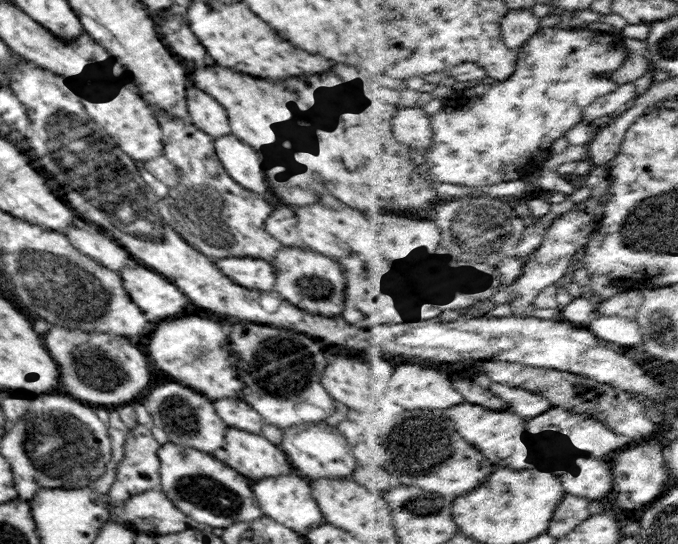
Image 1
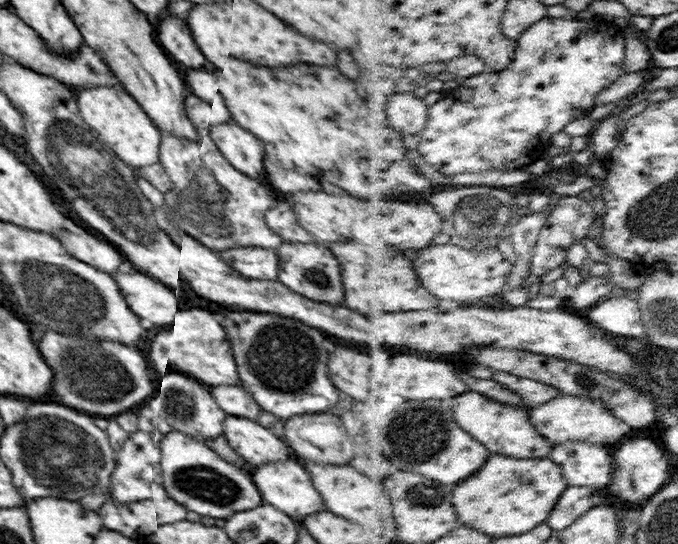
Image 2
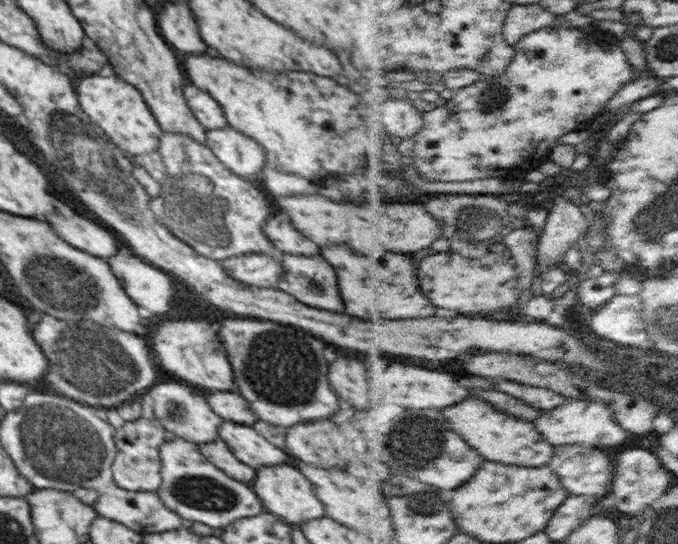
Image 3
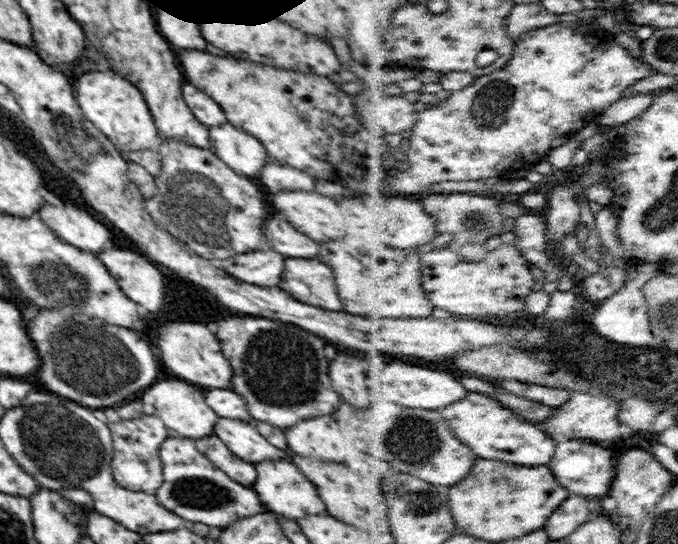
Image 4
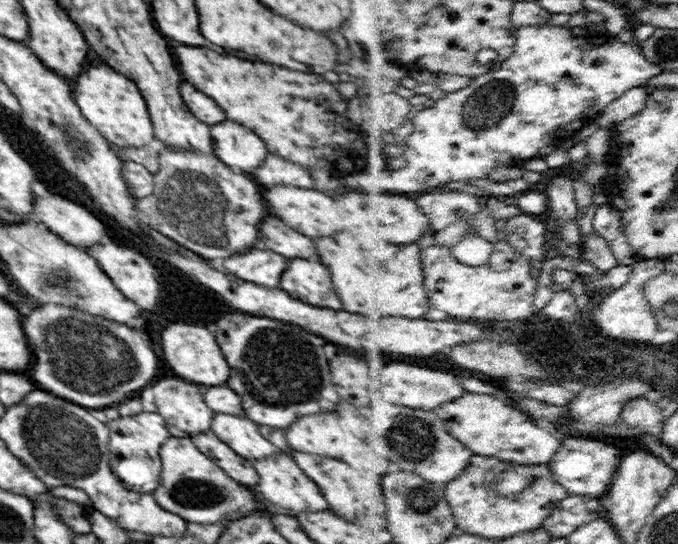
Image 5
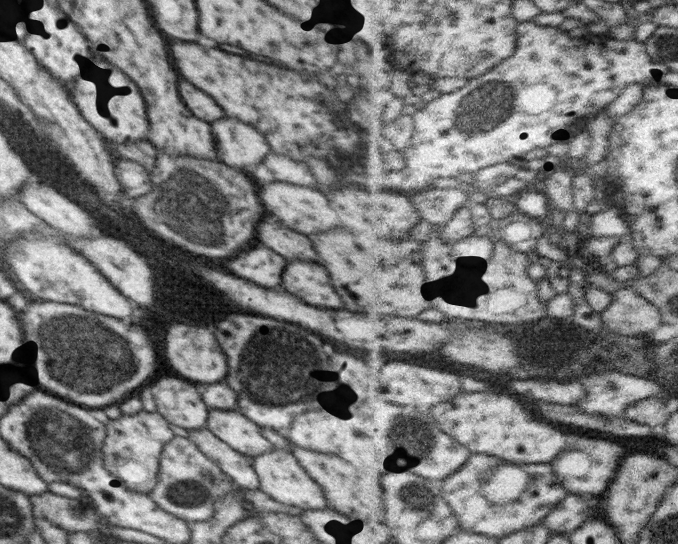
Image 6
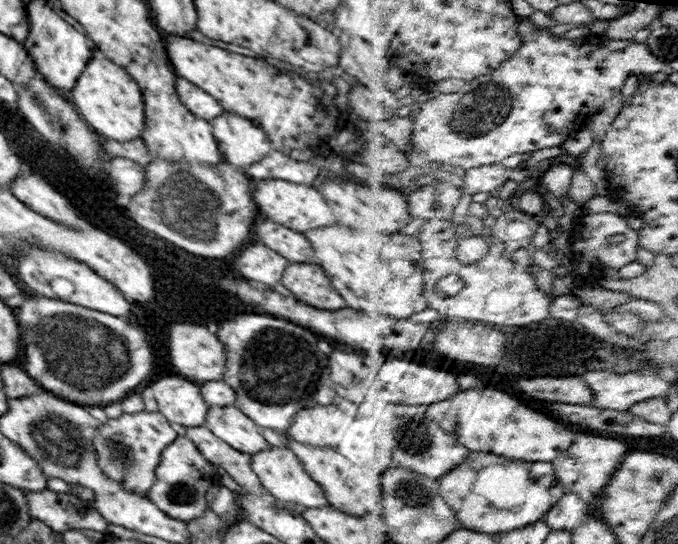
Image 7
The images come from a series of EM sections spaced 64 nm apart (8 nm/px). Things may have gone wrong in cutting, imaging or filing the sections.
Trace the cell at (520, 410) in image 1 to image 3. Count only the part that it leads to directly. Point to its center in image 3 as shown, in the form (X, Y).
(547, 400)

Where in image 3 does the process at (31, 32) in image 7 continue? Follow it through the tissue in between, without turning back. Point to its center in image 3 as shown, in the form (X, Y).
(60, 31)

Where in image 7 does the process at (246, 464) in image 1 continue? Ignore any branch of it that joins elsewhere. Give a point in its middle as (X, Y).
(227, 423)

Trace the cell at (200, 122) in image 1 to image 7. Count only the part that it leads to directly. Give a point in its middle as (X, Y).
(195, 99)

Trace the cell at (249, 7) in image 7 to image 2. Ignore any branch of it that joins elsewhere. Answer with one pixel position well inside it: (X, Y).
(238, 26)

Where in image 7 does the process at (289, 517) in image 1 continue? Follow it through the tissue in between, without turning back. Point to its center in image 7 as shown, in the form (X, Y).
(282, 473)

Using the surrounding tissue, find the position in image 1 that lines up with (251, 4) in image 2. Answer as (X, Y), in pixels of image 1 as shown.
(250, 13)

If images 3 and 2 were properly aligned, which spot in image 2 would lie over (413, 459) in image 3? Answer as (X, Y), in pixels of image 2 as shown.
(414, 450)

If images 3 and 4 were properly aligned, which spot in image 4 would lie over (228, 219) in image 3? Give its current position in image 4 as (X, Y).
(228, 219)

